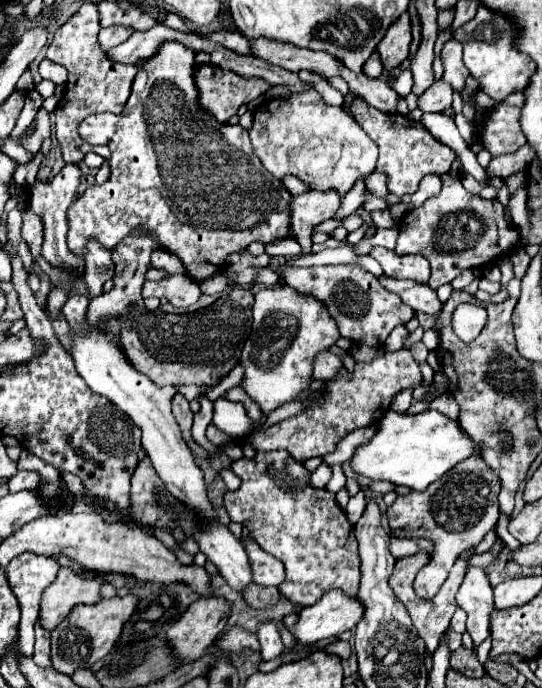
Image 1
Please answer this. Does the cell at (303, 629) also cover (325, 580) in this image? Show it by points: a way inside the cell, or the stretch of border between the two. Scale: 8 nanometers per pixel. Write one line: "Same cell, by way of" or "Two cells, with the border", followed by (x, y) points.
Two cells, with the border (302, 606), (314, 605), (323, 595), (334, 590), (341, 590), (351, 597), (356, 597)

